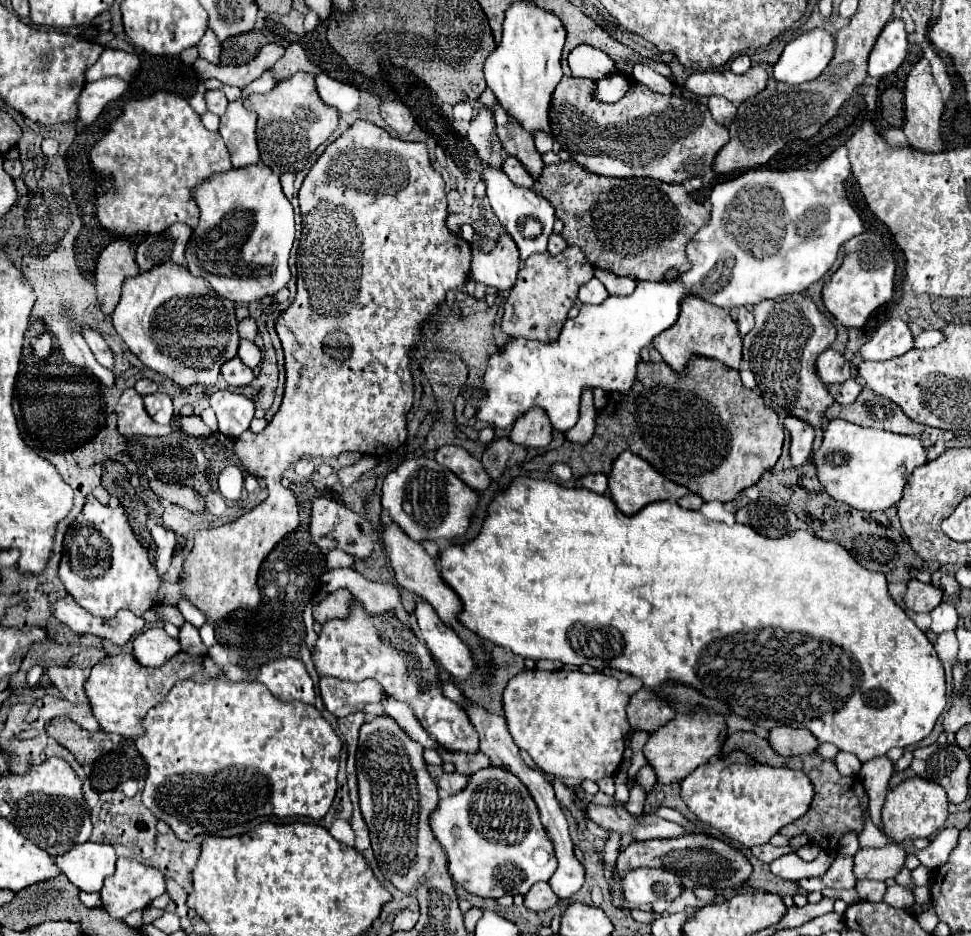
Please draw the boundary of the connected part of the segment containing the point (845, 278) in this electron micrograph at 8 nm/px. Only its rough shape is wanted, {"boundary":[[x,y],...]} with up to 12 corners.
{"boundary":[[878,233],[844,247],[822,303],[862,327],[892,299],[896,263]]}

